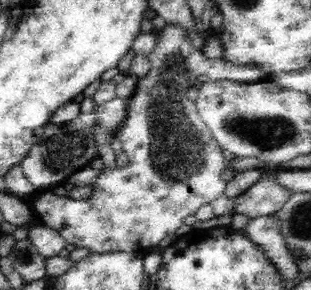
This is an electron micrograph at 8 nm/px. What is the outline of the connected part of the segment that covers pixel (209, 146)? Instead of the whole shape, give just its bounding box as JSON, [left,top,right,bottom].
[32,25,268,254]

